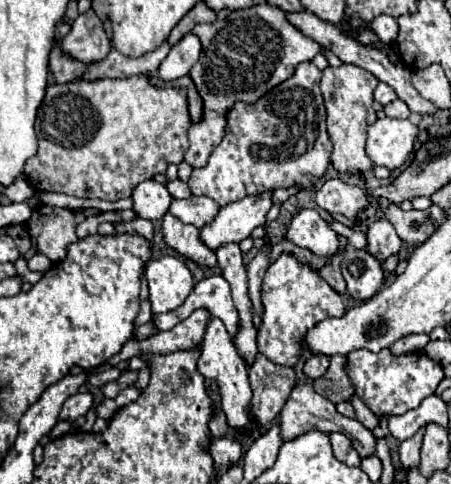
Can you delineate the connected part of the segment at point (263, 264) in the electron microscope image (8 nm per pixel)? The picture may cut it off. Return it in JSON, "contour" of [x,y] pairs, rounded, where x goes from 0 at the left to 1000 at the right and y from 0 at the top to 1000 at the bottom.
{"contour":[[[588,508],[548,550],[548,579],[552,579],[552,612],[561,628],[561,669],[565,682],[574,682],[579,653],[583,653],[583,628],[579,628],[579,587],[583,587],[583,562],[596,550],[596,508]]]}

